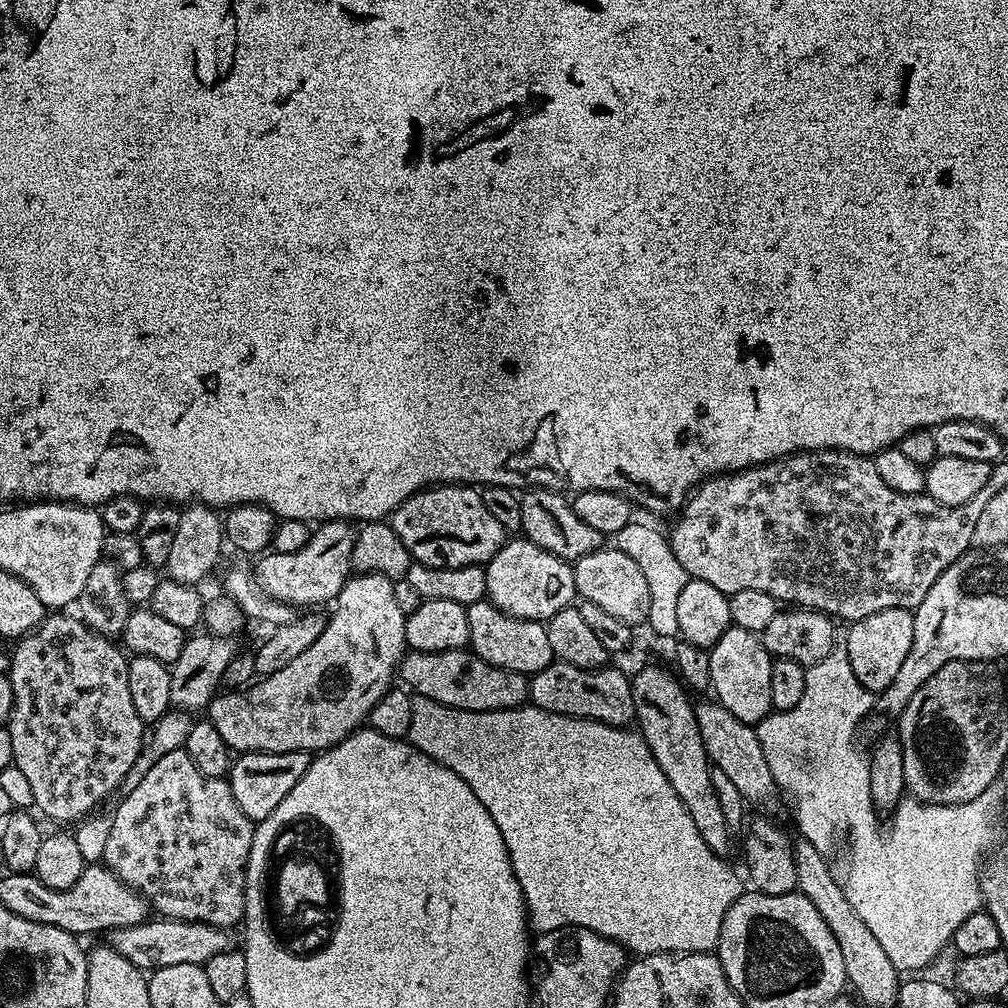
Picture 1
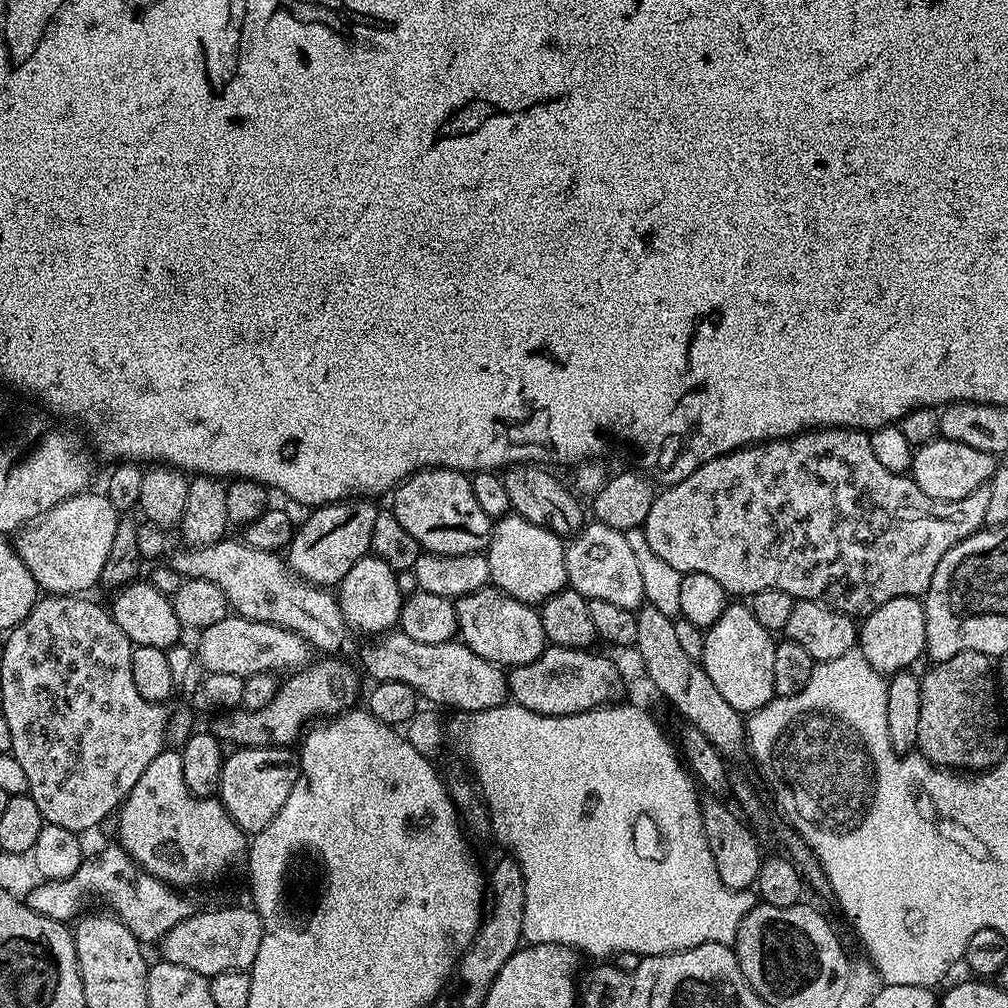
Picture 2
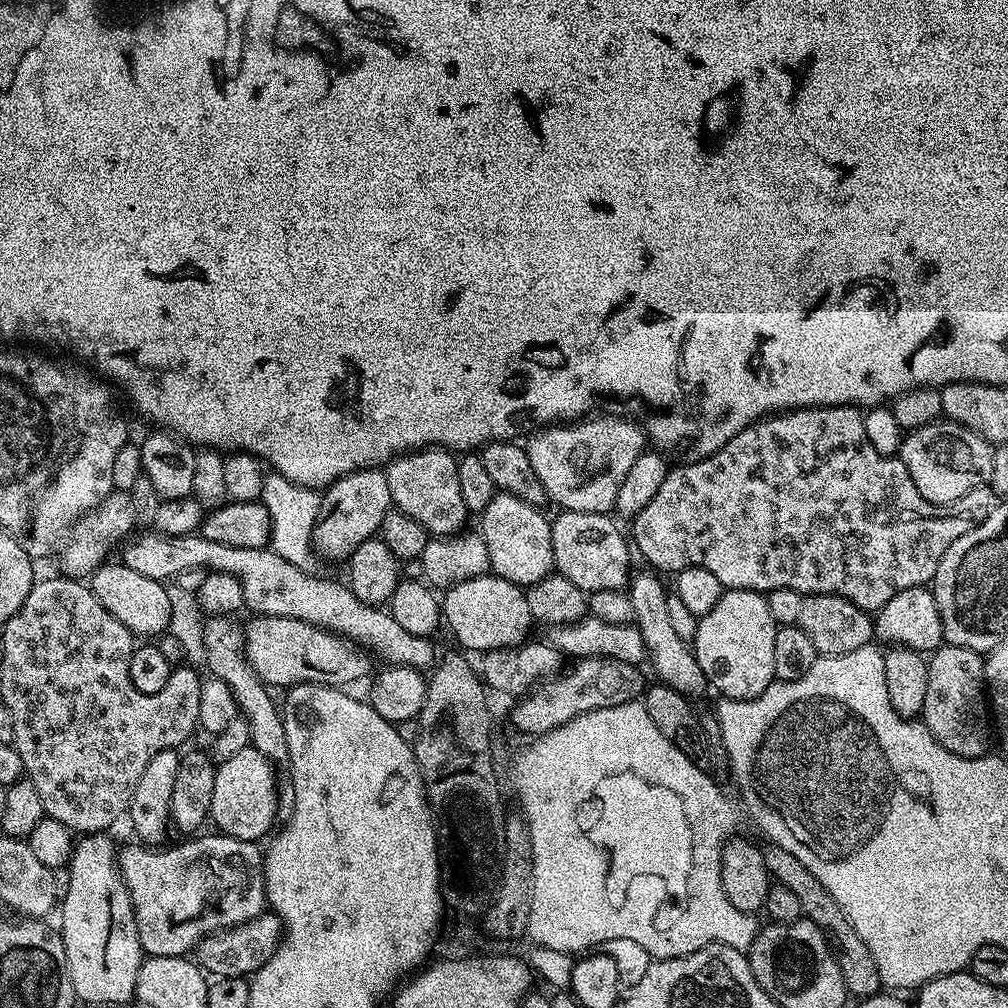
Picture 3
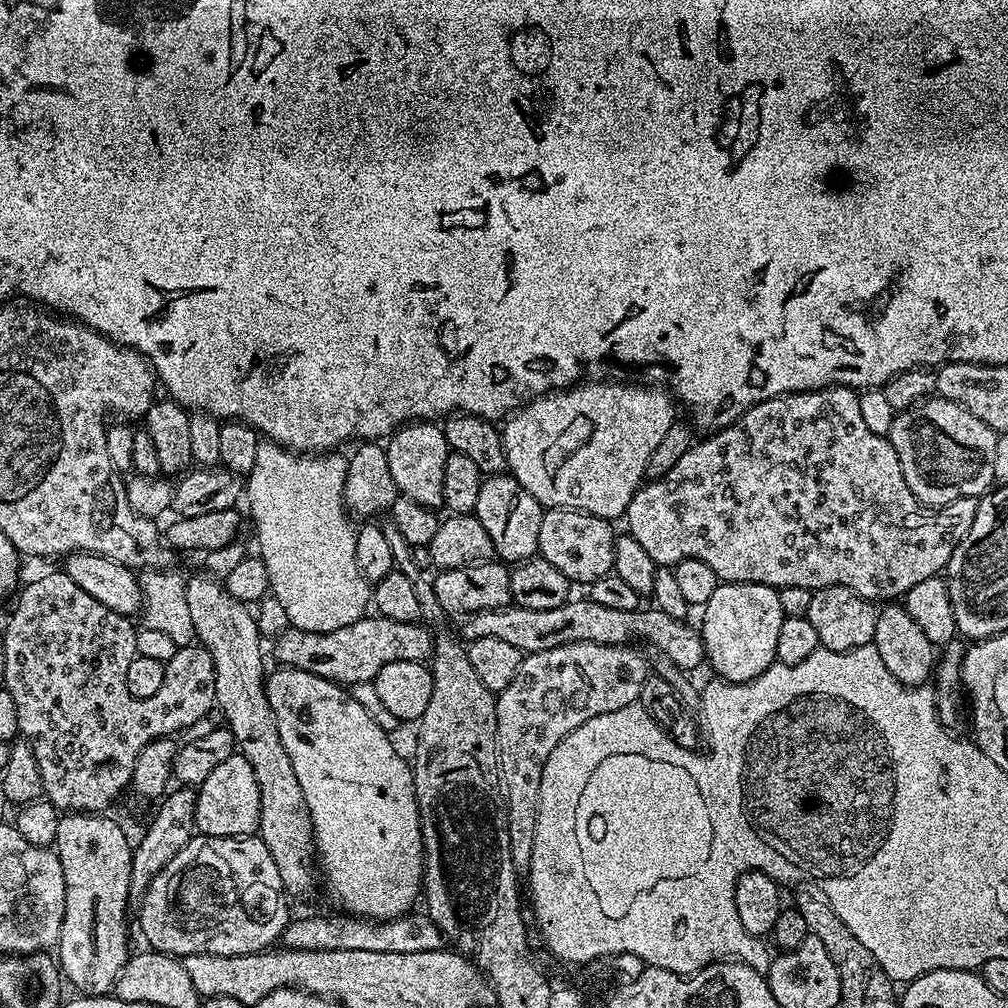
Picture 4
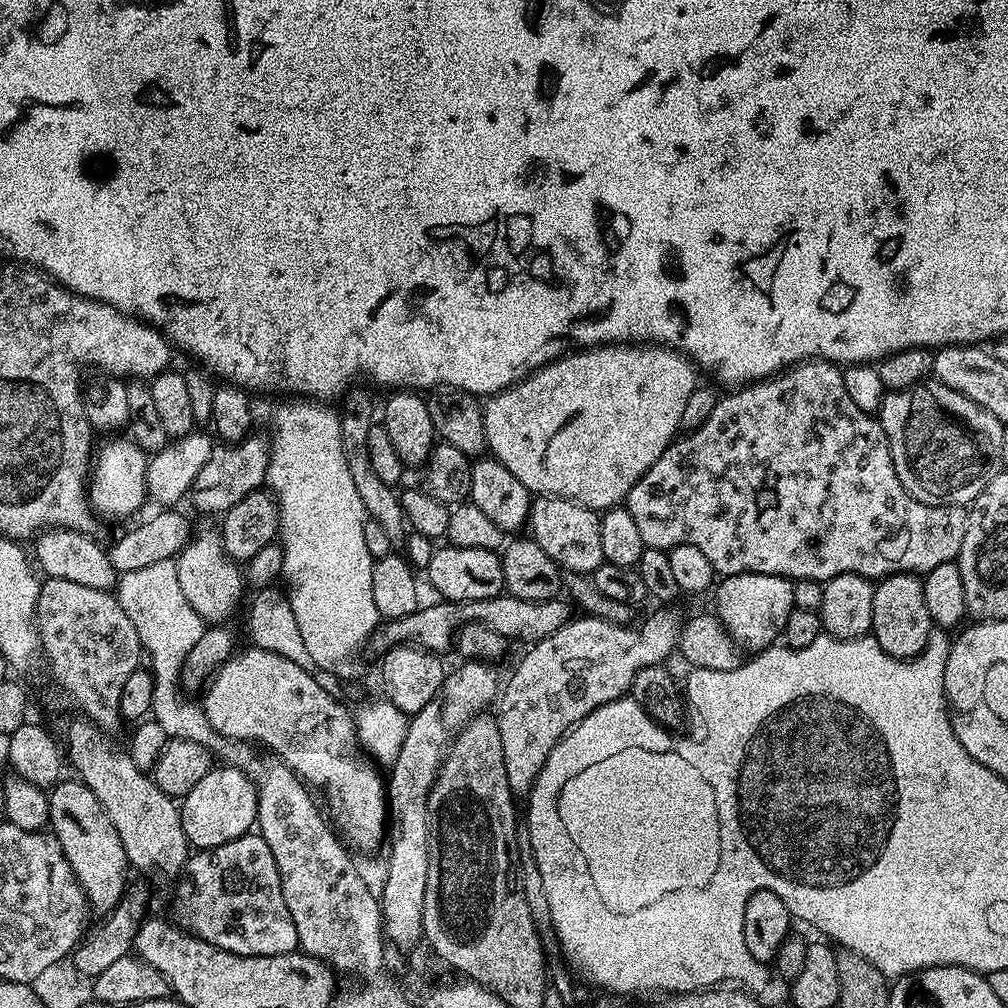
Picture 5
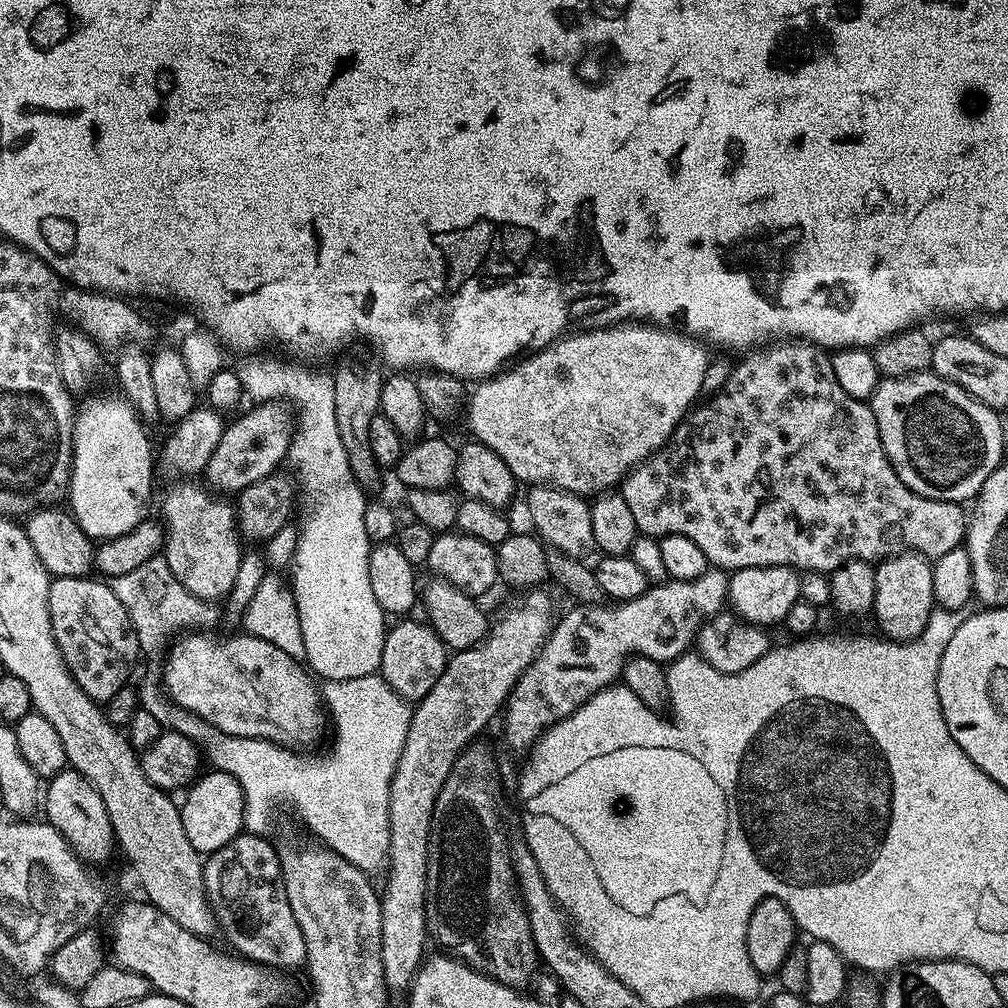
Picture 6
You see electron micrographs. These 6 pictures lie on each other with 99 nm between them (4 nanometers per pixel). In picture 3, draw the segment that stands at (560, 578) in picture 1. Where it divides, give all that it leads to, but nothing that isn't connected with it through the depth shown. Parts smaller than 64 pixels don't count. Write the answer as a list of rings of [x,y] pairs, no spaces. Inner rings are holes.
[[[497,491],[496,496],[486,506],[486,510],[479,513],[478,525],[486,542],[486,550],[490,550],[491,575],[506,578],[506,582],[514,582],[521,586],[527,586],[538,582],[542,578],[553,575],[556,563],[554,562],[554,546],[552,545],[552,520],[540,513],[537,505],[526,502],[509,492]]]

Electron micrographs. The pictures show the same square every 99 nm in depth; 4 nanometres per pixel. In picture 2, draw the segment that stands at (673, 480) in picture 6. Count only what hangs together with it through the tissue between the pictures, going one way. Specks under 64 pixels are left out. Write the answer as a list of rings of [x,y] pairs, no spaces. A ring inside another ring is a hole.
[[[818,428],[799,432],[797,436],[787,436],[784,440],[750,444],[746,448],[739,448],[737,452],[728,452],[698,466],[698,470],[682,478],[682,482],[657,491],[650,506],[650,514],[646,514],[646,522],[642,527],[646,542],[659,559],[681,574],[710,574],[710,578],[717,580],[718,586],[725,588],[733,597],[751,598],[762,590],[782,590],[790,594],[793,601],[813,600],[844,612],[847,616],[863,618],[882,602],[890,602],[890,598],[923,597],[930,586],[930,578],[934,578],[934,570],[938,570],[938,562],[942,562],[942,558],[946,558],[948,551],[958,546],[958,542],[970,538],[985,527],[984,519],[989,506],[990,490],[987,484],[978,486],[978,490],[974,490],[974,494],[966,494],[966,498],[932,501],[930,494],[922,494],[922,490],[918,490],[911,475],[891,472],[878,463],[878,458],[874,458],[874,450],[870,450],[870,435],[867,431],[858,428]]]

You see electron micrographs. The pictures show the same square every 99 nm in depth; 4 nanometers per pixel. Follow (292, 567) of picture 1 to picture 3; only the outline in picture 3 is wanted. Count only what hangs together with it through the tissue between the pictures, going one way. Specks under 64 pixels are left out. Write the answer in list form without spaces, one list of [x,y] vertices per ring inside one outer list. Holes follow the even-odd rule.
[[[379,467],[358,468],[355,472],[339,476],[323,489],[320,513],[312,531],[312,547],[317,553],[325,552],[332,560],[347,561],[362,542],[379,533],[382,518],[386,518],[390,511],[393,511],[390,486]]]

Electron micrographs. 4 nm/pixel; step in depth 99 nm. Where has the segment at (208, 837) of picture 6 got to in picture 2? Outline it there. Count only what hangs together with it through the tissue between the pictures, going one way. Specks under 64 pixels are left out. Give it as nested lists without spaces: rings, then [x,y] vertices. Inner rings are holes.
[[[237,747],[236,752],[226,757],[220,775],[219,803],[230,814],[230,818],[246,834],[261,832],[274,814],[282,810],[290,790],[300,777],[300,758],[291,747],[283,748],[246,748]]]

